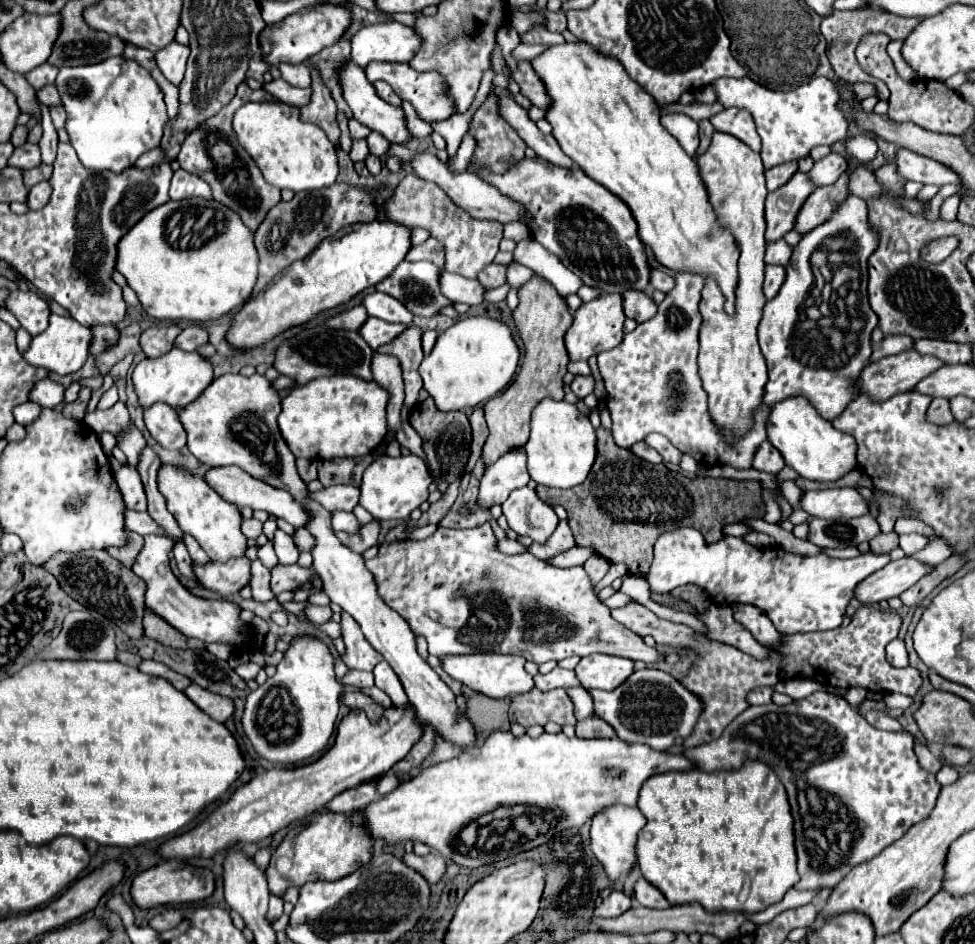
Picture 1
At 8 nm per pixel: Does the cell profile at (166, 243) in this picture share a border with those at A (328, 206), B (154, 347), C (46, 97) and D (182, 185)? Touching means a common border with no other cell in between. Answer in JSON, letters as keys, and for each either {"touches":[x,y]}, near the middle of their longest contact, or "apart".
{"A":{"touches":[257,266]},"B":{"touches":[165,322]},"C":"apart","D":{"touches":[190,197]}}

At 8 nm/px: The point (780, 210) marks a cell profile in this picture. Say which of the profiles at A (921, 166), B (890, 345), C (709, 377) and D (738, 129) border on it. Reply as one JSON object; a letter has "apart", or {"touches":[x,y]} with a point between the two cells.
{"A":"apart","B":"apart","C":{"touches":[764,217]},"D":"apart"}

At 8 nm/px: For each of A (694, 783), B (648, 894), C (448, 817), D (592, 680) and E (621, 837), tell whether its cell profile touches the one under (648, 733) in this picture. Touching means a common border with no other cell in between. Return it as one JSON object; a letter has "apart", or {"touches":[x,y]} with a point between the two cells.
{"A":"apart","B":"apart","C":{"touches":[641,743]},"D":{"touches":[612,689]},"E":"apart"}

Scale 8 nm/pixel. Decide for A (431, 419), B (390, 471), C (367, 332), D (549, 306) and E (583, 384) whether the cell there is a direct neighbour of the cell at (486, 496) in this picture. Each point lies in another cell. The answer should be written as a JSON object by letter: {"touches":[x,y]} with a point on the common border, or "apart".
{"A":"apart","B":"apart","C":"apart","D":{"touches":[503,456]},"E":"apart"}

